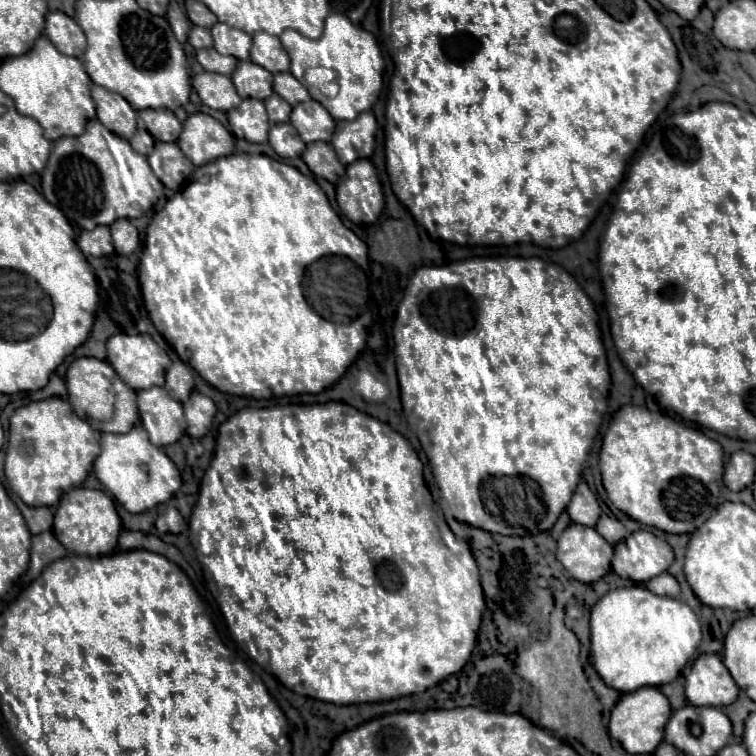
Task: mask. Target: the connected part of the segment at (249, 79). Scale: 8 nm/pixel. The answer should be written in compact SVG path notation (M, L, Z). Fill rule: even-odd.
M239 61L231 79L243 99L267 99L273 93L273 73L261 65L255 65L253 61Z

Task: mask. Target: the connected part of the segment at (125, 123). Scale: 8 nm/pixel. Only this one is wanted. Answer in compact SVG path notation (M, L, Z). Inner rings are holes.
M99 85L91 87L91 97L95 101L99 121L119 137L131 139L137 129L137 111L119 93L107 91Z

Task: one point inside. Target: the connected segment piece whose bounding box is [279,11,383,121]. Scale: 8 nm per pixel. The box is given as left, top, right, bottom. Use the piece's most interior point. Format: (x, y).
(353, 53)

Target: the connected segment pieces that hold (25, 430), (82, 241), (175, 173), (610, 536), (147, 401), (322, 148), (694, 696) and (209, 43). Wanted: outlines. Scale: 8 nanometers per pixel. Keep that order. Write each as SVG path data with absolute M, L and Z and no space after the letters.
M49 397L15 409L9 427L5 477L11 489L27 505L53 507L67 489L85 481L89 467L99 455L99 441L91 425L75 415L69 401Z
M97 225L93 231L81 231L81 235L77 237L77 245L81 247L81 251L89 257L103 257L103 255L111 255L113 253L113 241L111 241L111 233L109 227L105 225Z
M157 141L153 153L147 159L153 173L169 189L179 189L193 171L193 163L183 155L177 143Z
M601 515L601 519L597 521L595 529L597 529L597 531L601 533L601 537L603 537L607 543L611 543L611 545L615 545L615 543L619 543L623 537L627 537L627 529L625 529L617 519L607 517L607 515Z
M163 387L137 391L141 423L155 445L175 443L185 431L183 407Z
M323 141L309 143L303 153L303 161L317 177L331 179L331 183L339 183L345 177L345 167L337 159L329 143L323 143Z
M715 653L699 655L685 681L687 701L691 705L725 707L731 705L737 699L737 695L739 687L735 685L721 657Z
M191 27L189 31L189 43L195 47L195 49L201 49L201 47L213 47L213 37L211 37L211 31L209 29L203 29L203 27Z

